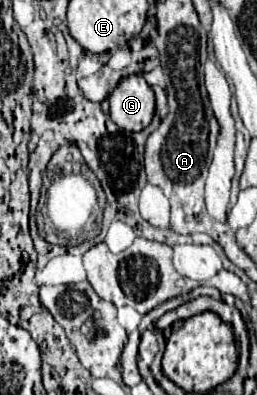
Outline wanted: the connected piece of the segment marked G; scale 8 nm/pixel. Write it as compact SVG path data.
M126 75L108 97L110 119L124 131L142 131L154 117L154 91L142 75Z

